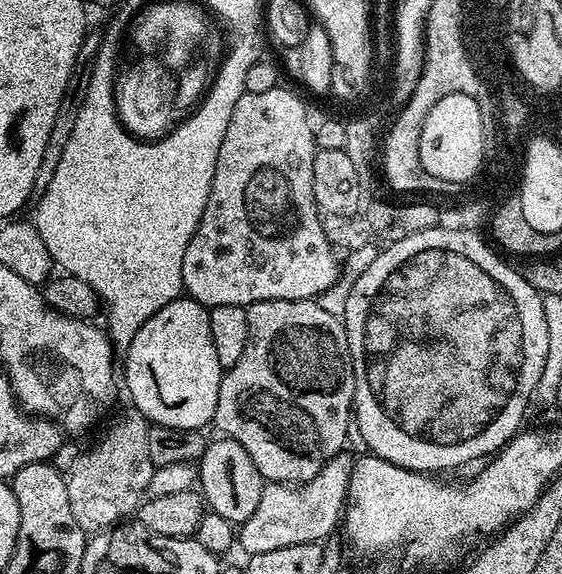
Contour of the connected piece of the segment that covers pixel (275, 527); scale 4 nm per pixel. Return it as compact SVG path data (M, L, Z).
M348 453L333 455L321 466L315 475L307 481L278 483L268 481L264 484L262 501L258 503L258 509L239 528L238 543L248 550L249 556L258 553L270 553L270 549L286 549L286 545L302 545L303 543L320 543L327 540L332 530L338 527L342 516L346 510L346 500L348 498L348 486L352 476L353 456Z

